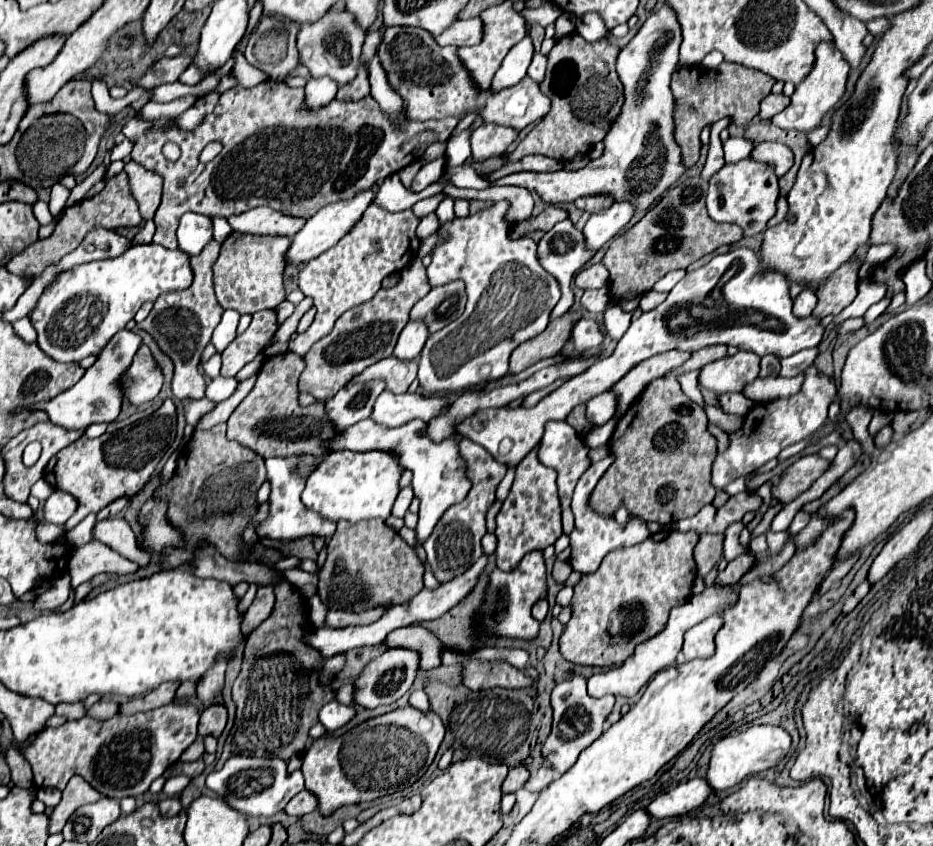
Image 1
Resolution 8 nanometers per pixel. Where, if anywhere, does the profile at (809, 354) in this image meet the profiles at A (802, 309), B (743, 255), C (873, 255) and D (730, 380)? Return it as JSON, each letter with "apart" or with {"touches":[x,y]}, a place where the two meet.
{"A":"apart","B":{"touches":[798,351]},"C":"apart","D":"apart"}

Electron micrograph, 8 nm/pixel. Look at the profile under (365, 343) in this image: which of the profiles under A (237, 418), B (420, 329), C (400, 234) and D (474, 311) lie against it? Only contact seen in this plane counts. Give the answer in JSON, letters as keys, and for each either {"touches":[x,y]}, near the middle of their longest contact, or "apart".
{"A":{"touches":[299,372]},"B":{"touches":[399,336]},"C":{"touches":[337,320]},"D":{"touches":[428,278]}}

